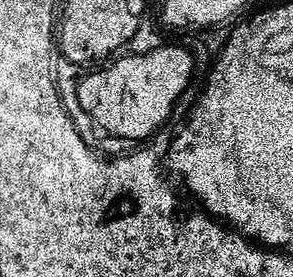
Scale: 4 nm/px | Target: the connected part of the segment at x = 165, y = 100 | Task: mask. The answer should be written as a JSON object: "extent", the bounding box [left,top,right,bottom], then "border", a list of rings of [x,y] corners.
{"extent":[80,28,197,144],"border":[[[140,28],[133,36],[131,44],[124,48],[114,61],[102,68],[92,69],[90,71],[92,74],[80,84],[80,108],[111,138],[120,138],[123,142],[139,142],[135,144],[143,144],[154,139],[172,121],[171,113],[174,112],[175,105],[182,100],[183,93],[190,88],[191,82],[196,81],[197,59],[195,55],[188,46],[174,45],[155,46],[147,28]]]}

